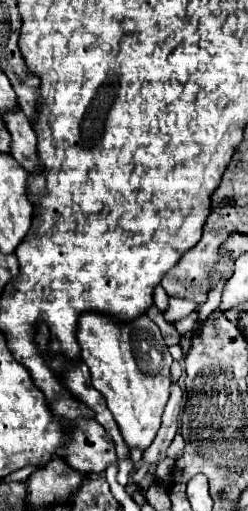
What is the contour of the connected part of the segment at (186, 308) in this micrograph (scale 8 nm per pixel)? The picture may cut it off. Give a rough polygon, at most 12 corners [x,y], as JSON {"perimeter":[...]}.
{"perimeter":[[169,297],[163,313],[167,323],[175,323],[199,309],[197,303]]}

